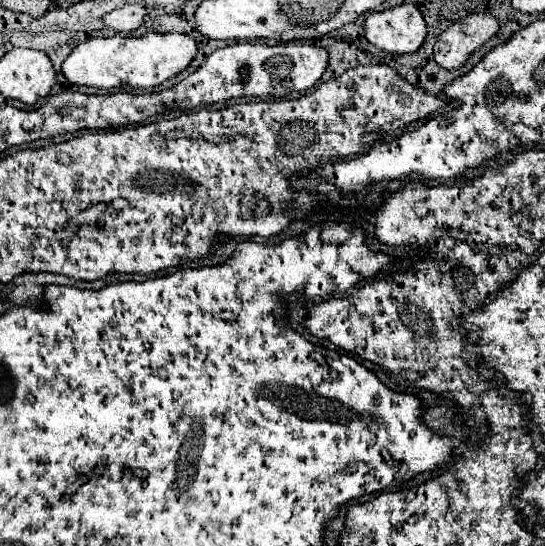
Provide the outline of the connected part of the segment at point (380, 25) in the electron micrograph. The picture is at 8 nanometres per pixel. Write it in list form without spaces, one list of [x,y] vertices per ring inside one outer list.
[[[416,5],[372,13],[364,23],[366,39],[388,53],[414,53],[426,39],[426,23]]]

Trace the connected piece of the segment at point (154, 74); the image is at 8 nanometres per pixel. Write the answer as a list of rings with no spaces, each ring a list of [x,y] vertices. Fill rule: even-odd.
[[[148,33],[144,37],[94,37],[80,43],[64,61],[62,73],[74,85],[96,89],[112,87],[156,87],[176,73],[184,71],[196,57],[198,45],[192,37],[180,33]]]

